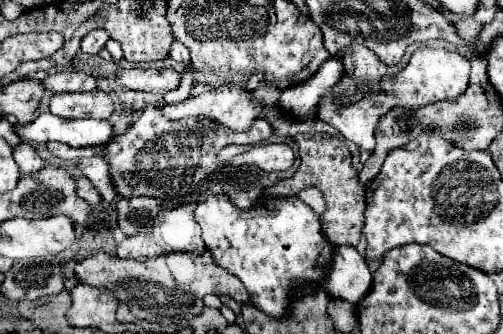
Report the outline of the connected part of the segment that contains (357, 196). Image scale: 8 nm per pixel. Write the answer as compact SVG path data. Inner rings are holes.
M309 132L309 134L297 134L293 136L299 144L301 164L293 178L283 180L265 192L269 196L293 196L305 186L317 186L327 200L327 210L321 214L323 232L335 246L349 244L357 246L359 236L363 232L363 212L365 212L365 196L363 196L363 184L357 178L357 170L351 166L351 152L347 148L347 142L339 136L321 134L321 132Z

